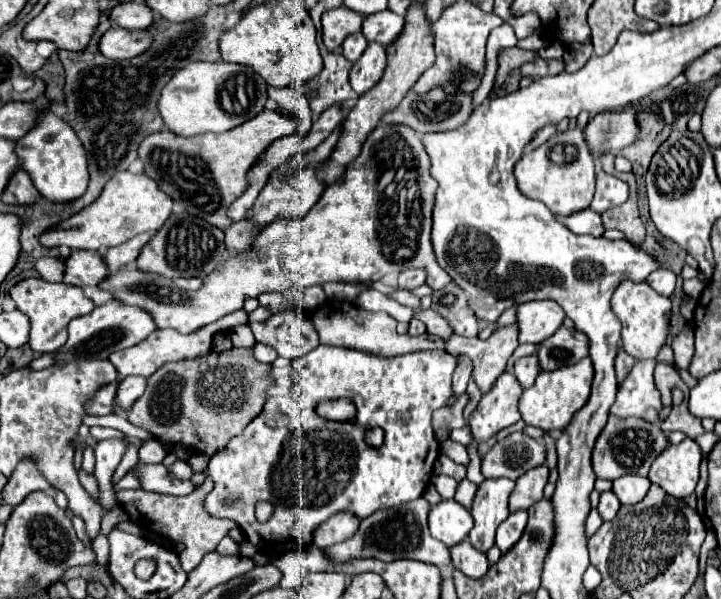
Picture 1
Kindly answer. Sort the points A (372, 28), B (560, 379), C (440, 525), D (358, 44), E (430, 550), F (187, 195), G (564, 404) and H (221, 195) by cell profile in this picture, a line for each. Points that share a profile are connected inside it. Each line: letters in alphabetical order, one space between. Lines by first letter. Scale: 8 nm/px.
A
B G
C
D
E
F H

